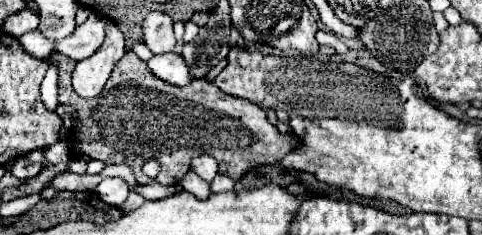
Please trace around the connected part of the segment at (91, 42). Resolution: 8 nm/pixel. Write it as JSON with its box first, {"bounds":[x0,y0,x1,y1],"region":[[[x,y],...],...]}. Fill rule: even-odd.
{"bounds":[57,16,107,60],"region":[[[89,16],[81,26],[75,28],[71,36],[67,36],[57,44],[57,50],[73,60],[83,60],[91,56],[103,44],[105,24],[107,24],[107,18]]]}

